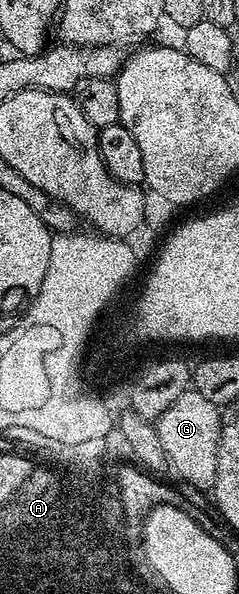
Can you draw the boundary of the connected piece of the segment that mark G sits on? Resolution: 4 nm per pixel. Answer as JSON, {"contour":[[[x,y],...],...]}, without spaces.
{"contour":[[[189,388],[162,412],[154,425],[162,448],[166,448],[169,467],[196,490],[211,491],[218,472],[218,440],[220,439],[221,407],[210,404],[197,390]]]}

